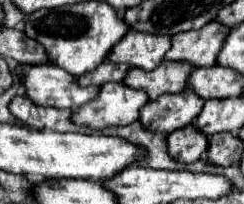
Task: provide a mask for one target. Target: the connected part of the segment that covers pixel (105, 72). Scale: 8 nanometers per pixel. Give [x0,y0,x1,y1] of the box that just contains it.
[78,59,130,87]

